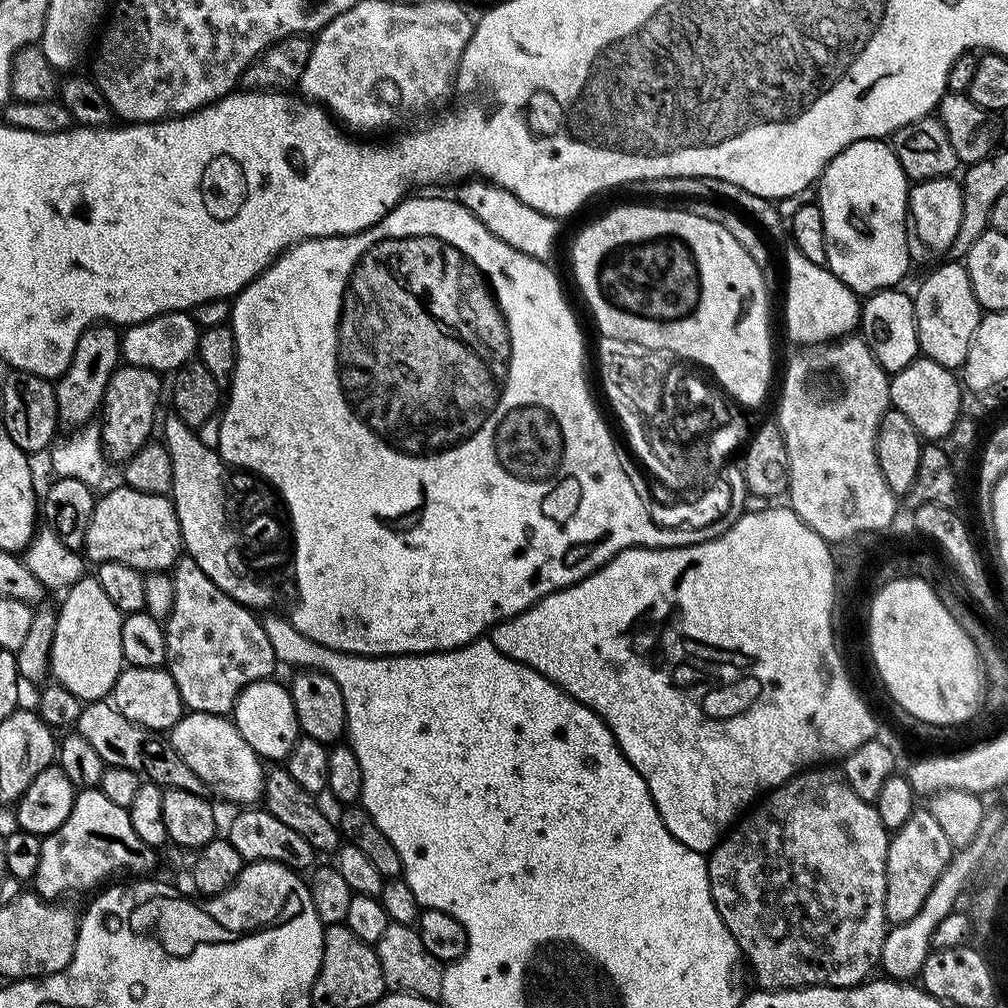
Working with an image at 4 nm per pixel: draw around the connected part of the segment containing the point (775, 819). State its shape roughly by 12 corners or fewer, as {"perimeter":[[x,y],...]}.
{"perimeter":[[843,775],[771,789],[707,857],[764,990],[877,971],[889,829]]}

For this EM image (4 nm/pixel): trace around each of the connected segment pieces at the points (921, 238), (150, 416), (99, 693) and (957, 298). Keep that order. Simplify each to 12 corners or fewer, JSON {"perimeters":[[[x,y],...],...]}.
{"perimeters":[[[960,180],[908,189],[908,254],[924,264],[951,253],[962,226]],[[125,363],[98,420],[116,466],[153,439],[159,372]],[[85,574],[58,604],[55,683],[85,702],[126,665],[124,616]],[[944,262],[914,292],[920,352],[963,369],[982,317],[968,270]]]}

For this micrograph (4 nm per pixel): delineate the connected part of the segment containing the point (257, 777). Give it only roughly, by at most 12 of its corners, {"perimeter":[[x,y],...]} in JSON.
{"perimeter":[[188,712],[170,743],[222,799],[252,806],[266,768],[228,716]]}

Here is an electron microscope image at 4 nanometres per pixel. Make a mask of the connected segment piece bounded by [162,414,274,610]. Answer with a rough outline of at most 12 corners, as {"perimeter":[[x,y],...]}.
{"perimeter":[[174,414],[162,443],[187,559],[244,608],[271,609],[240,575],[220,512],[220,453]]}

